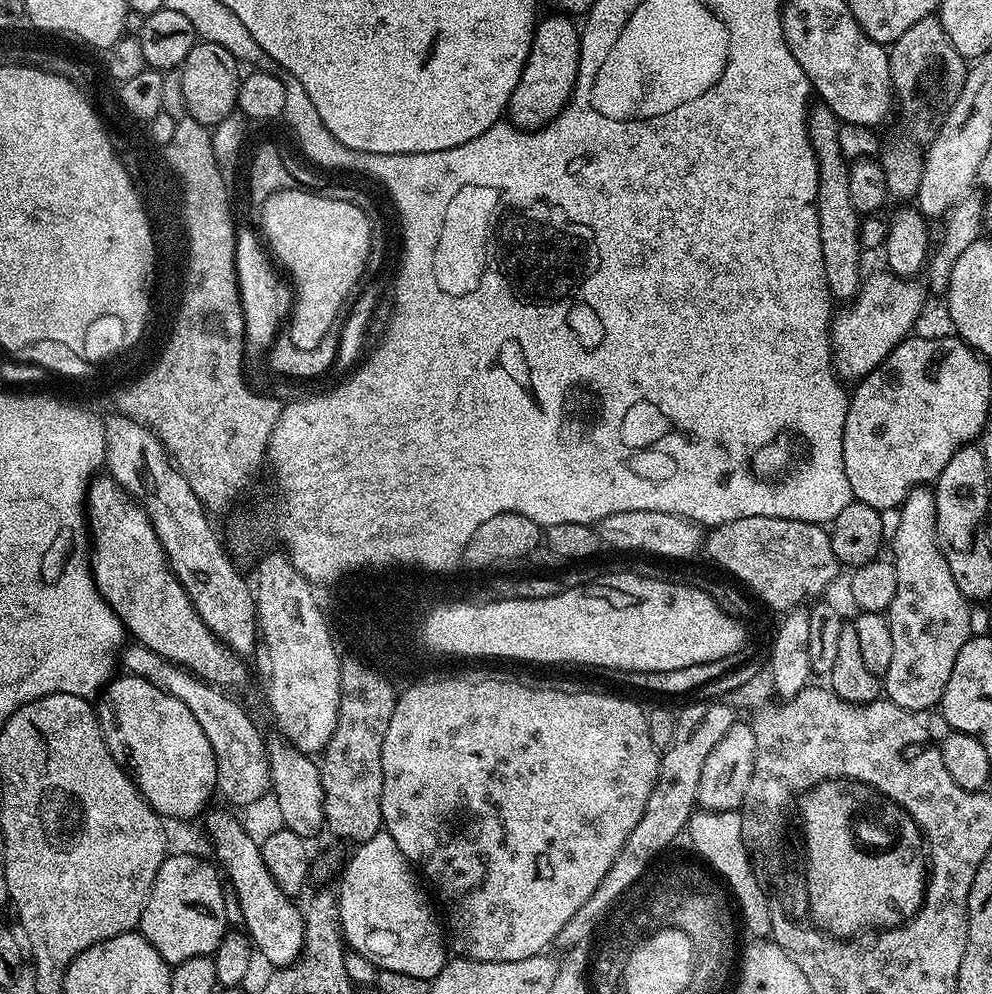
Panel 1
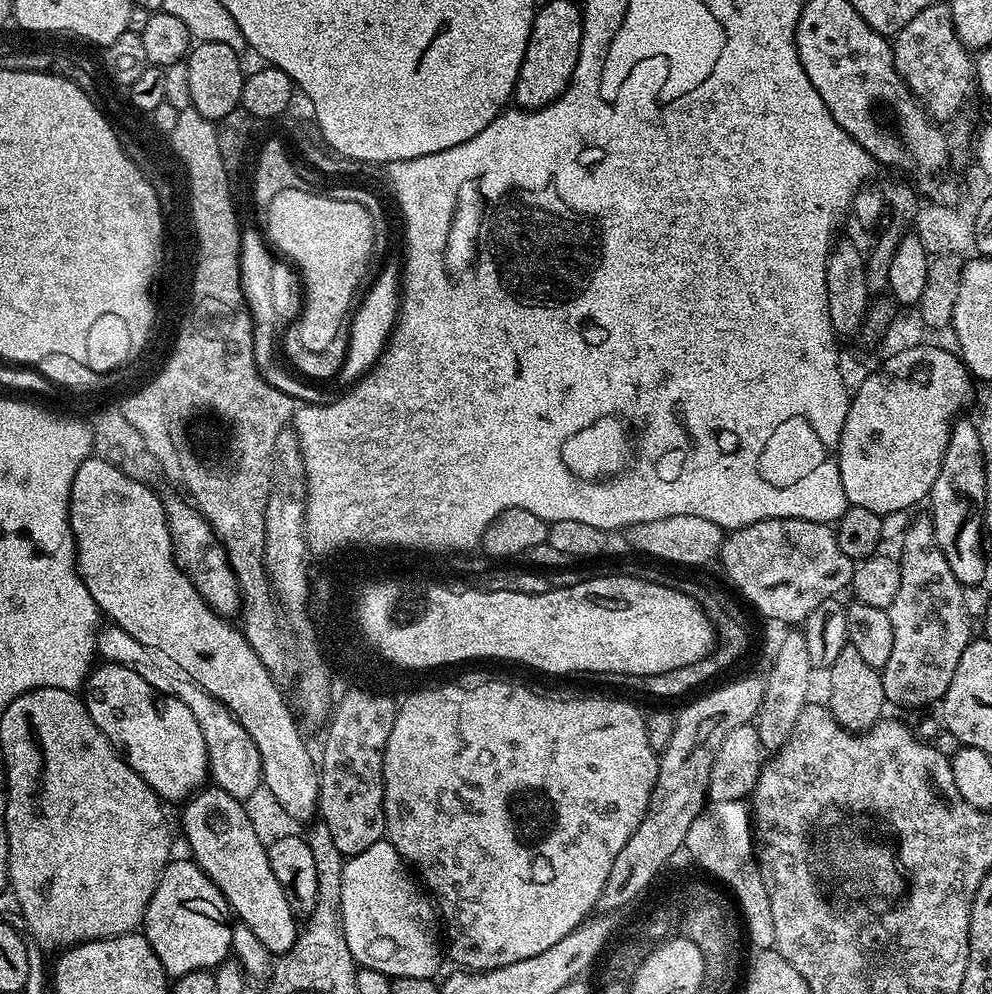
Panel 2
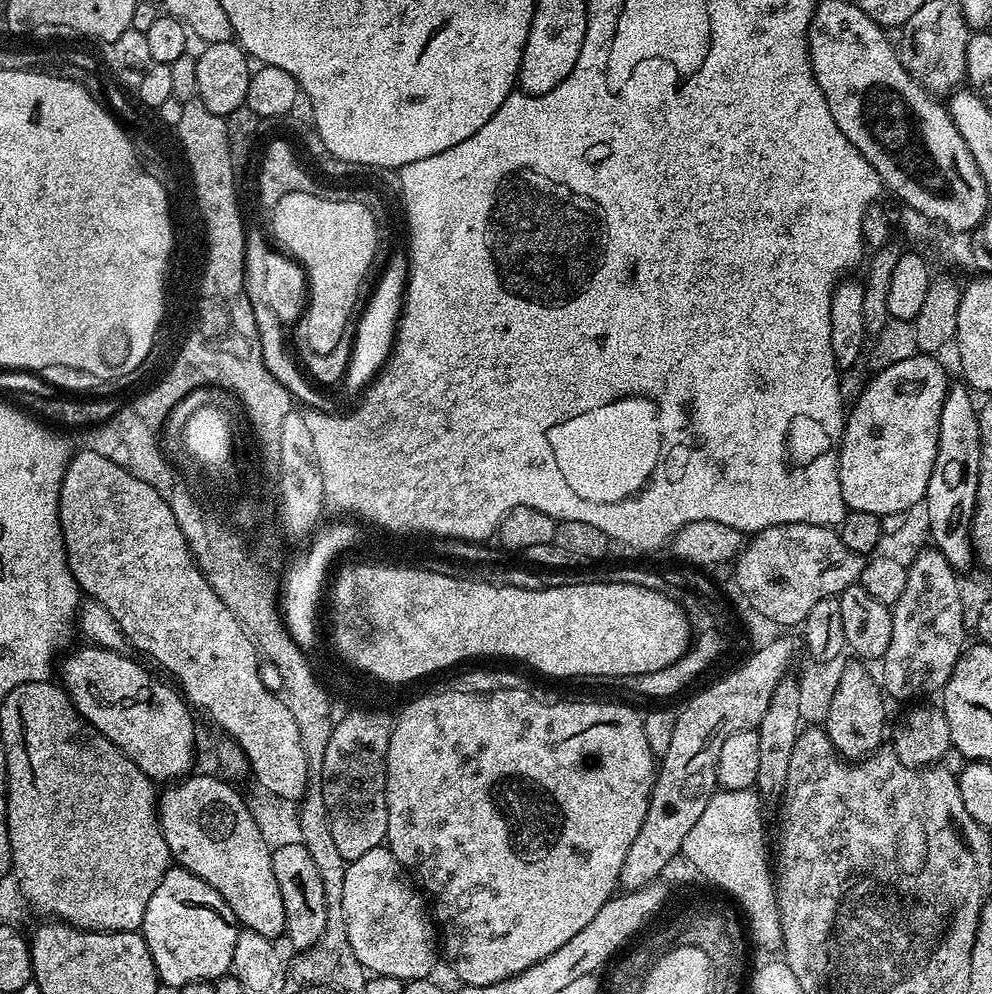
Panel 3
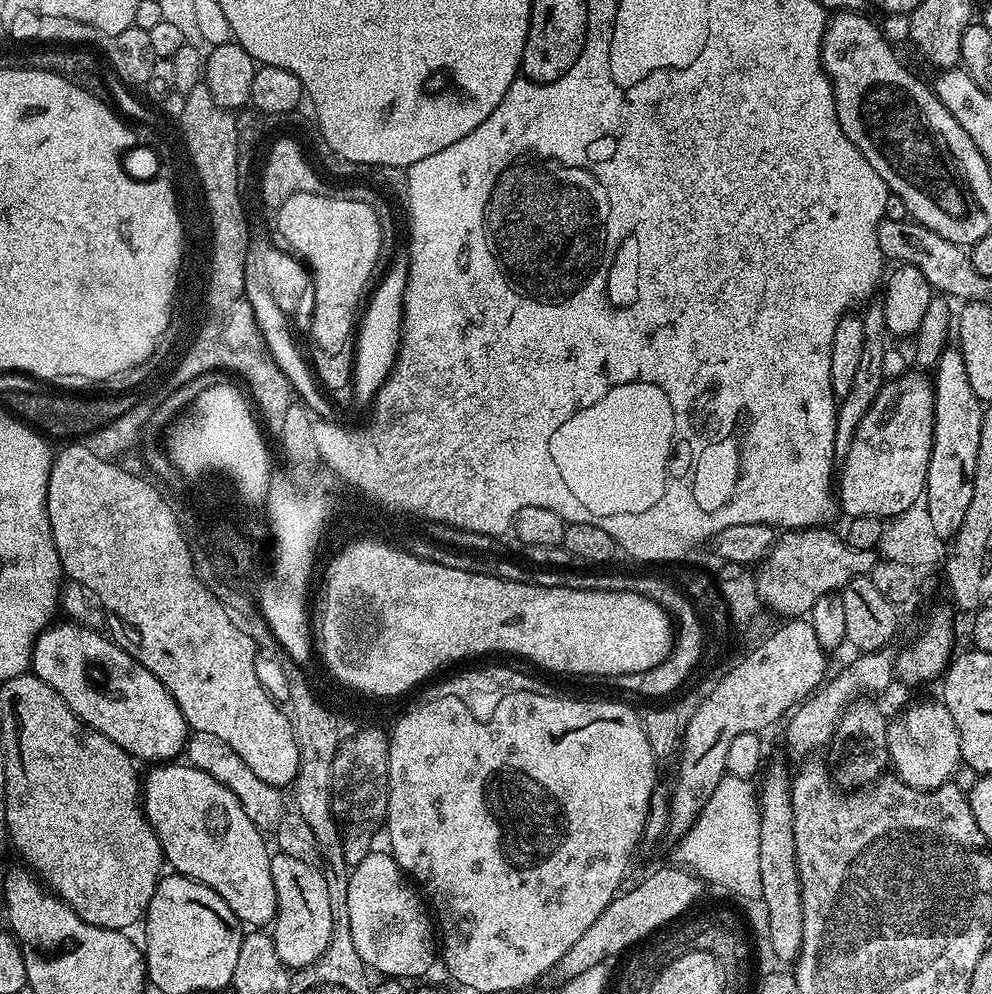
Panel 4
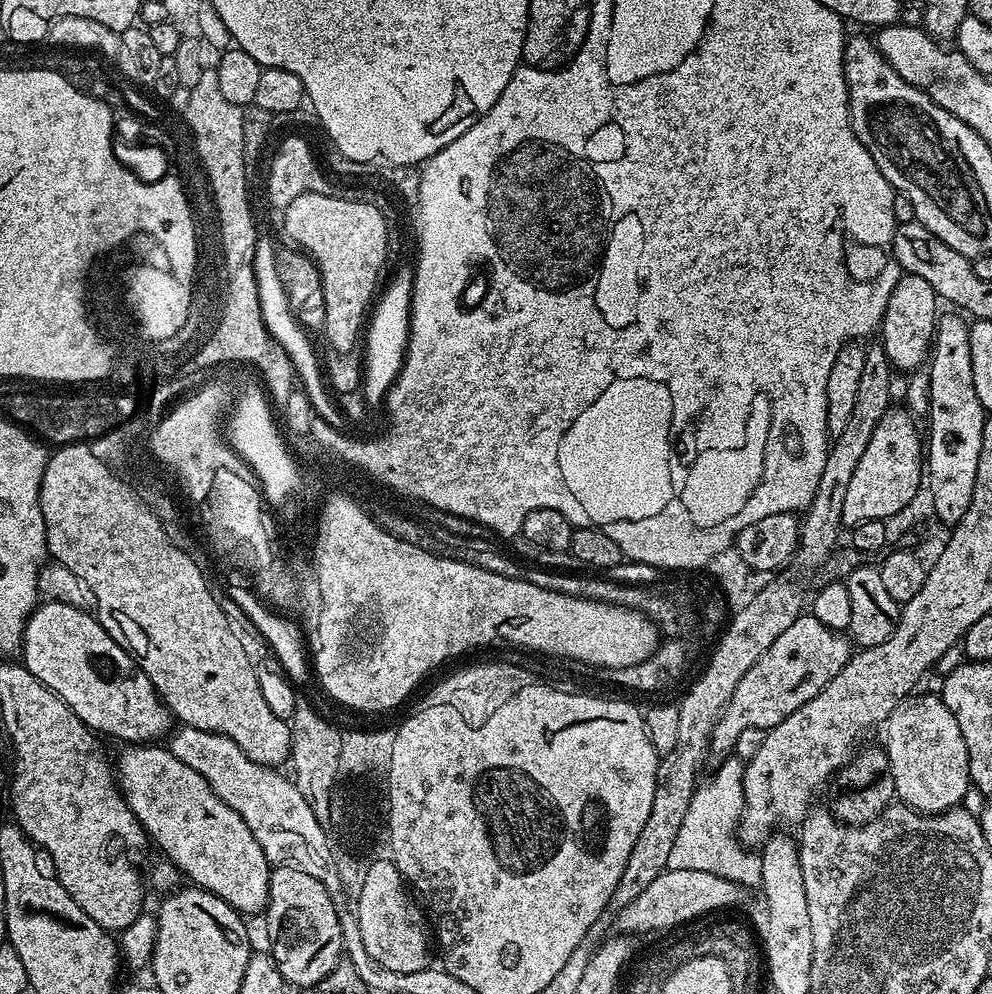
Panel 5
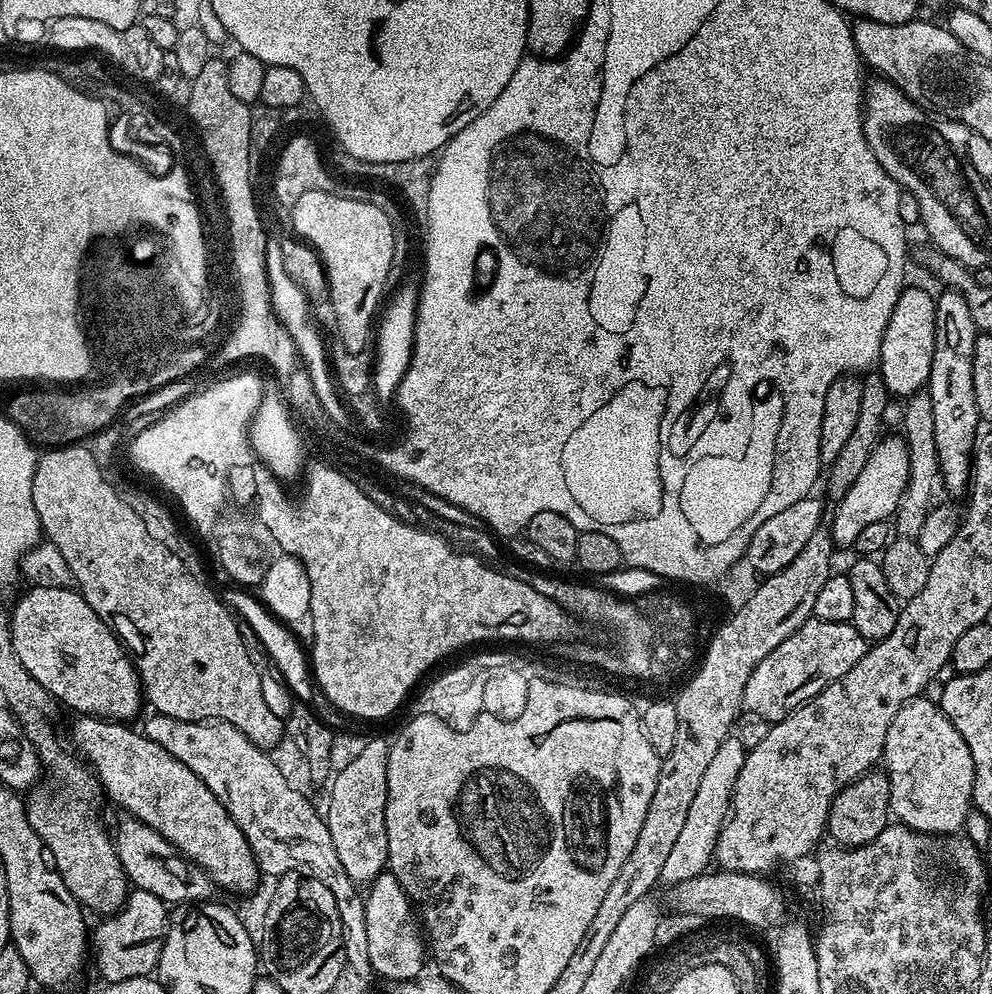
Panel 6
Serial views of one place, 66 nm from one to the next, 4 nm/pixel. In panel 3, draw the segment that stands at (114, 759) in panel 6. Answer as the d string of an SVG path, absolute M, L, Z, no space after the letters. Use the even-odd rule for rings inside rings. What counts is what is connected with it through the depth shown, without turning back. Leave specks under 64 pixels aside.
M189 774L169 783L165 787L168 789L159 793L160 829L166 838L166 846L172 860L179 867L202 878L202 882L206 882L228 903L230 910L234 910L237 921L244 928L249 928L254 934L270 941L279 941L284 936L286 910L282 906L282 890L278 890L278 878L274 878L272 849L262 840L261 831L252 817L249 801L245 798L243 800L228 785L231 783L227 779L216 776Z

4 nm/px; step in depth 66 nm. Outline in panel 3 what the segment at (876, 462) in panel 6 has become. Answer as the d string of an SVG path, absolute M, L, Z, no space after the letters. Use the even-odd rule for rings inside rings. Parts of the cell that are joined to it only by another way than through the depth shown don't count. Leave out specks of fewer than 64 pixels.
M917 354L910 358L903 358L893 364L884 364L880 369L881 372L865 386L860 392L860 397L856 400L856 405L851 405L844 421L844 436L840 439L838 455L840 457L840 485L842 486L842 498L844 499L845 509L853 512L865 512L874 514L881 518L887 516L899 517L901 514L911 510L916 503L923 501L925 494L930 486L930 474L934 470L934 458L936 457L936 447L938 446L938 426L942 418L942 402L948 393L950 377L948 372L939 364L935 355Z

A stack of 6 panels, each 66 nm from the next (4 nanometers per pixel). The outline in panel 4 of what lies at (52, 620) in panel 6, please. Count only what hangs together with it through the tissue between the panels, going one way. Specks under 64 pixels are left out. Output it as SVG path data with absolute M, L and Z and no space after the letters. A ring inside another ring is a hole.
M71 622L63 623L53 623L40 633L32 648L31 671L63 698L66 706L74 710L83 724L89 724L94 730L106 734L110 742L122 746L122 750L126 750L129 756L140 762L175 761L179 757L176 755L185 751L190 740L190 729L182 718L182 710L178 710L178 702L174 702L166 686L162 686L162 682L158 682L158 678L146 670L146 666L139 664L126 649L120 648L103 631L84 628Z

